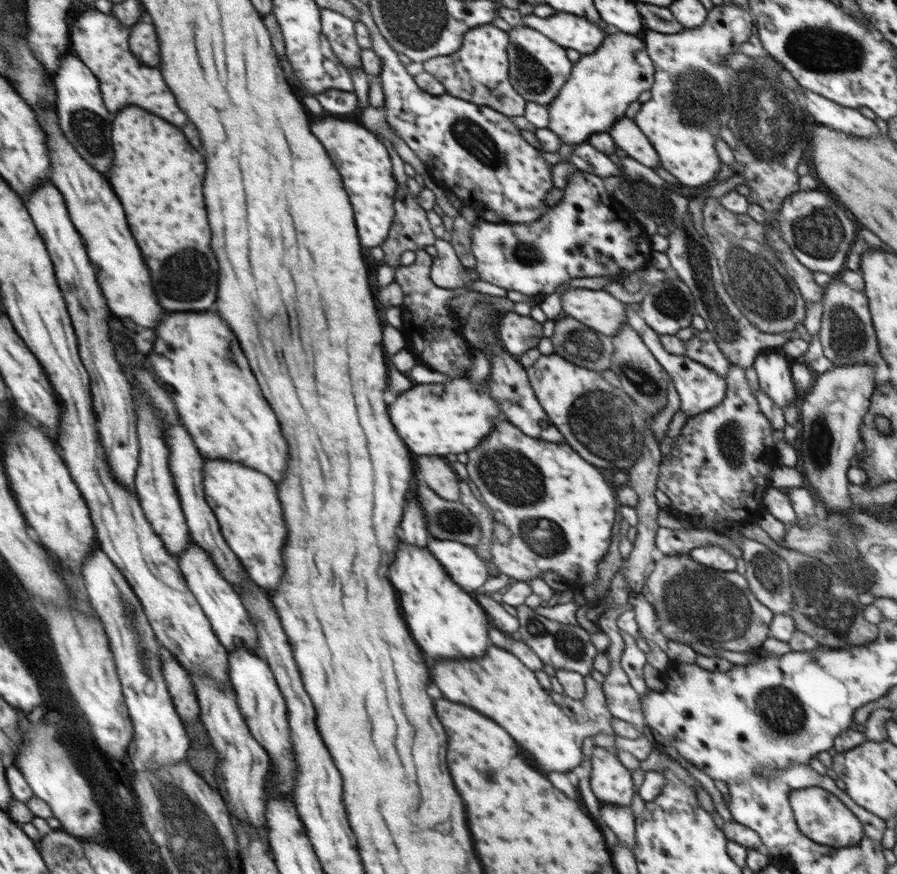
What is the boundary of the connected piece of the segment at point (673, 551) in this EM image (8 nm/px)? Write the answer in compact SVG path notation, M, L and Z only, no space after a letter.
M693 525L681 530L659 527L655 536L655 547L662 556L689 555L694 548L712 544L726 549L736 559L743 556L736 541L718 530L697 528Z

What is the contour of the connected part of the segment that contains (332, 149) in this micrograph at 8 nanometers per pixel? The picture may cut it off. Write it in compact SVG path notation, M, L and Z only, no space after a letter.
M336 116L328 118L330 120L312 124L314 136L324 144L334 166L342 174L346 192L354 206L356 228L358 228L361 245L368 248L380 246L389 235L395 215L394 193L397 189L397 181L392 173L390 154L382 141L361 123L337 119Z

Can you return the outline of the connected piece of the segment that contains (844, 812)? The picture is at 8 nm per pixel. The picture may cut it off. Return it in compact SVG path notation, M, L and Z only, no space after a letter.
M811 786L791 790L789 803L799 830L810 840L834 848L854 846L862 840L862 822L835 794L818 786Z

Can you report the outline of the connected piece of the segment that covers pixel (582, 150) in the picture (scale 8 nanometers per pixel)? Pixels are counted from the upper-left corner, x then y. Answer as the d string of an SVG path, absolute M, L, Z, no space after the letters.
M581 143L574 145L574 150L569 156L569 162L572 162L580 171L598 175L606 178L606 176L620 176L621 172L608 155L599 152L592 144Z

